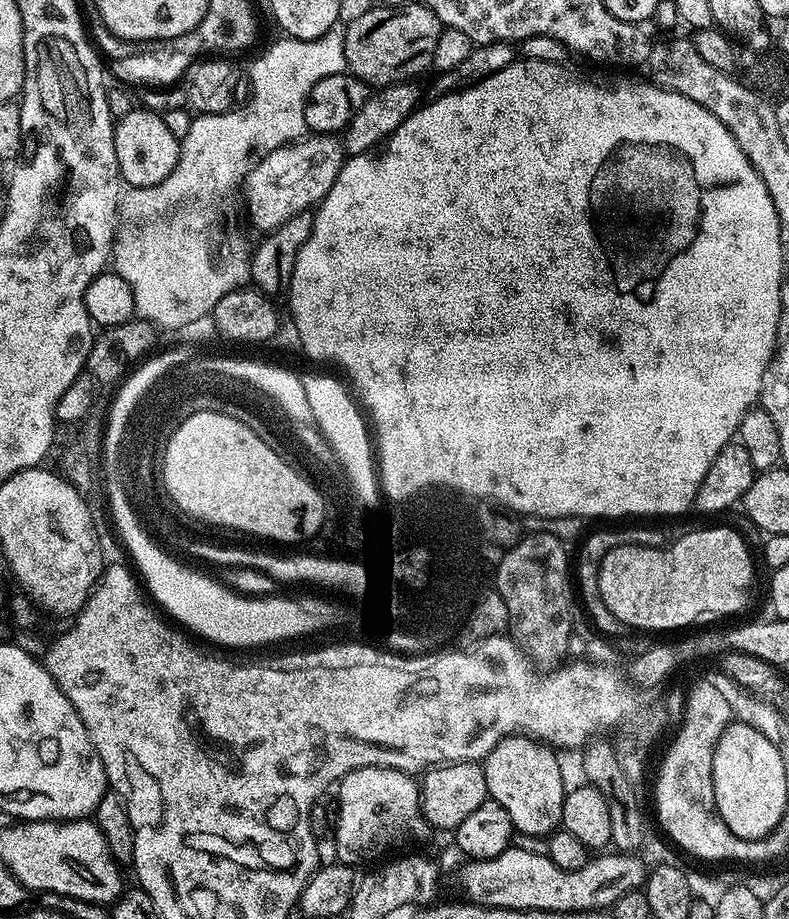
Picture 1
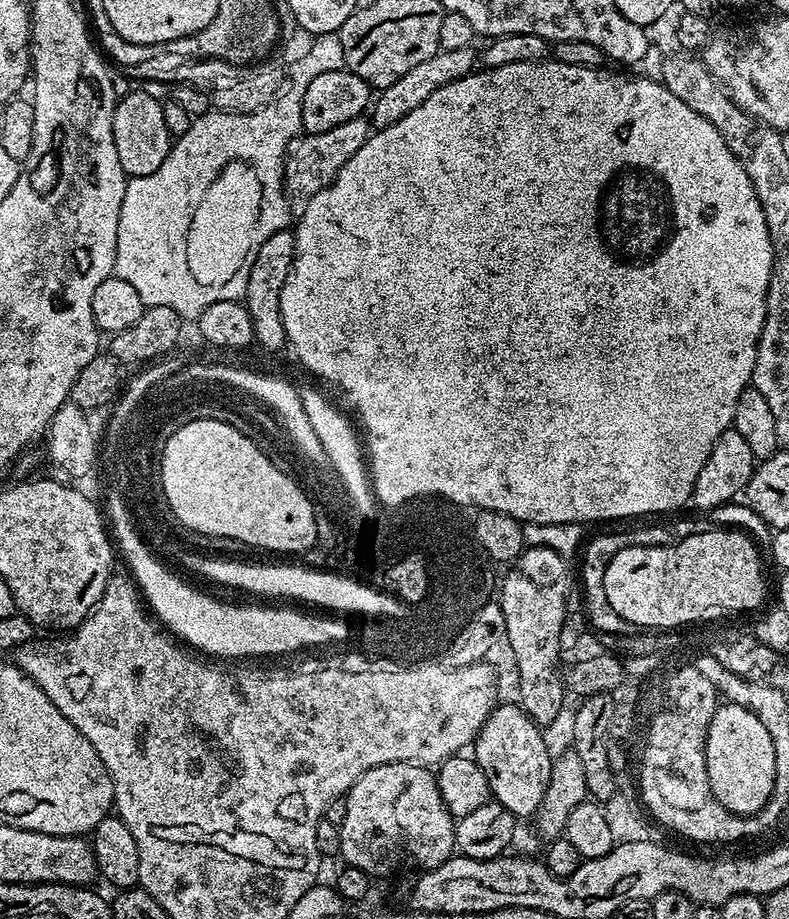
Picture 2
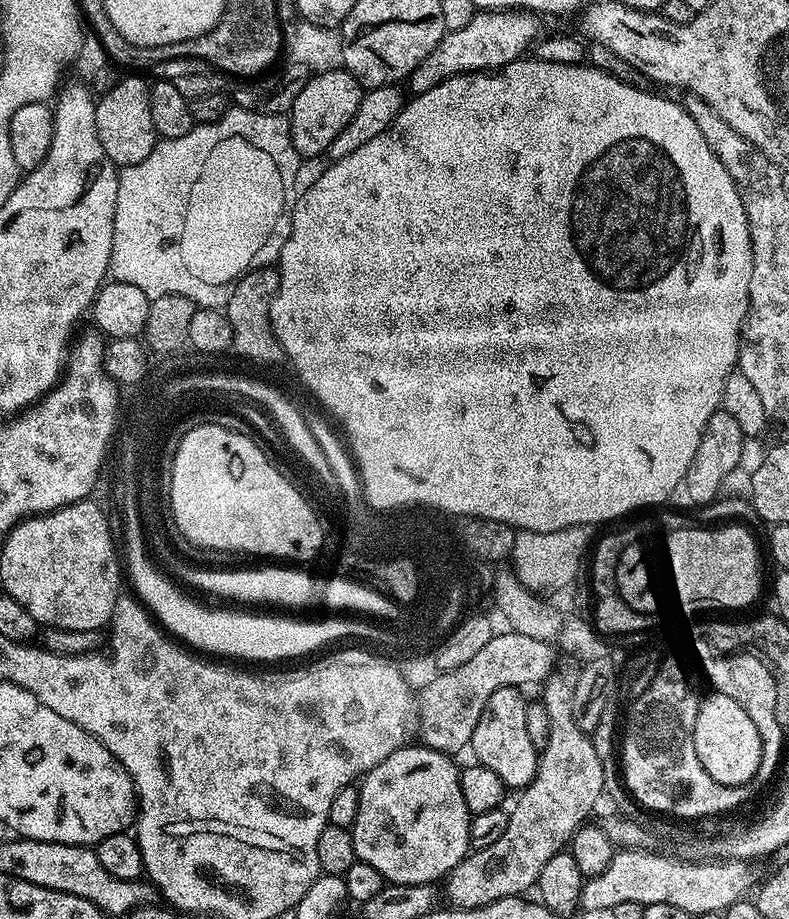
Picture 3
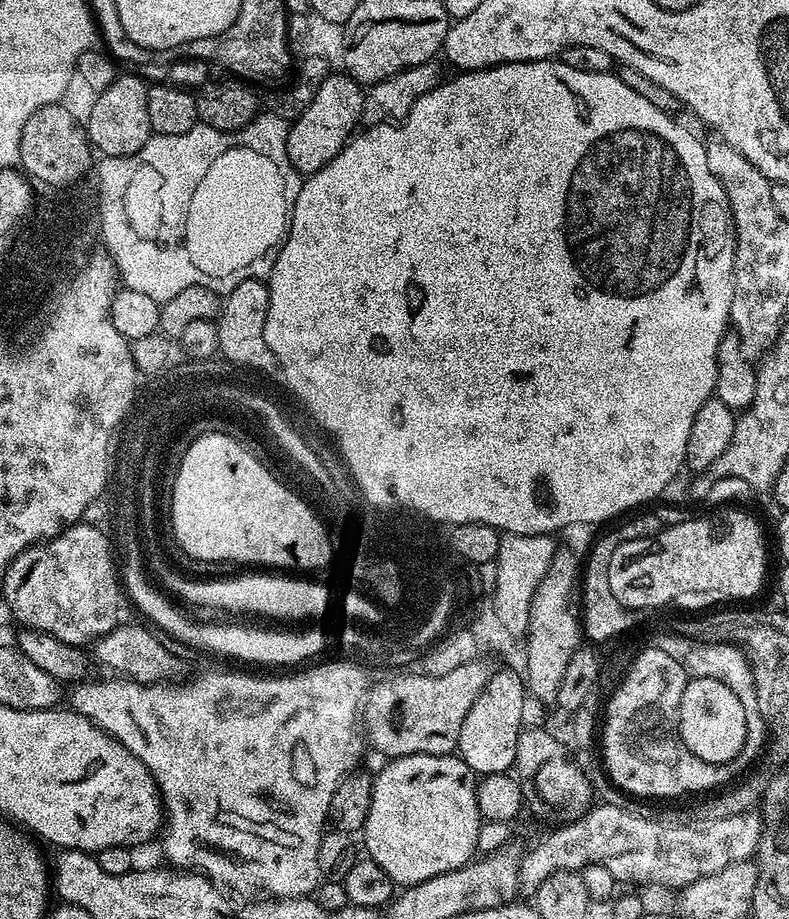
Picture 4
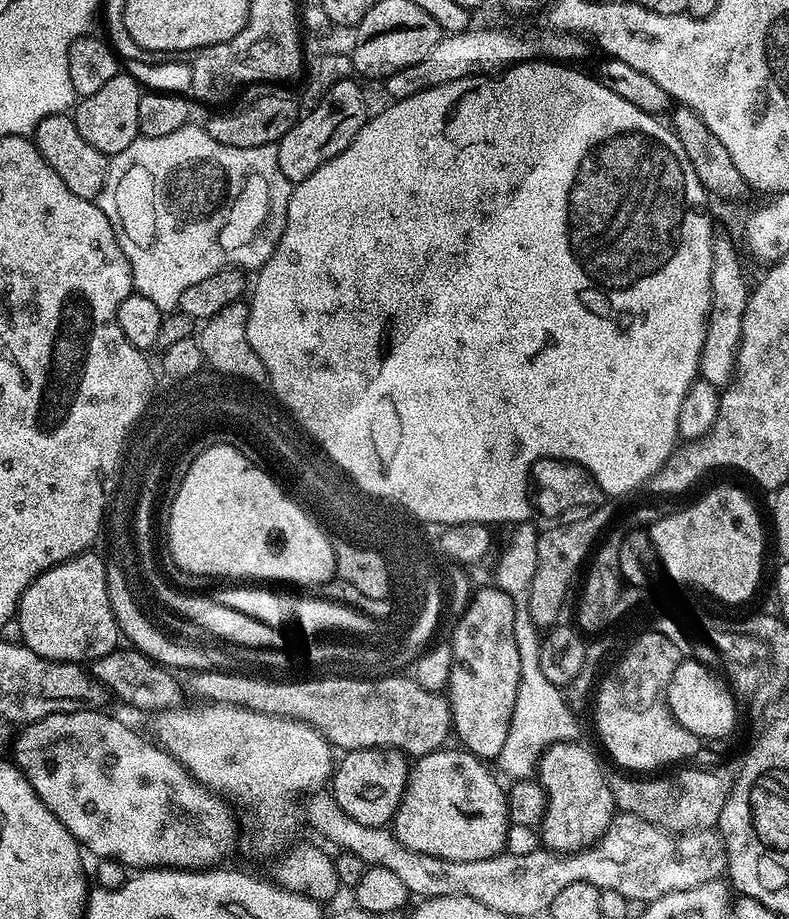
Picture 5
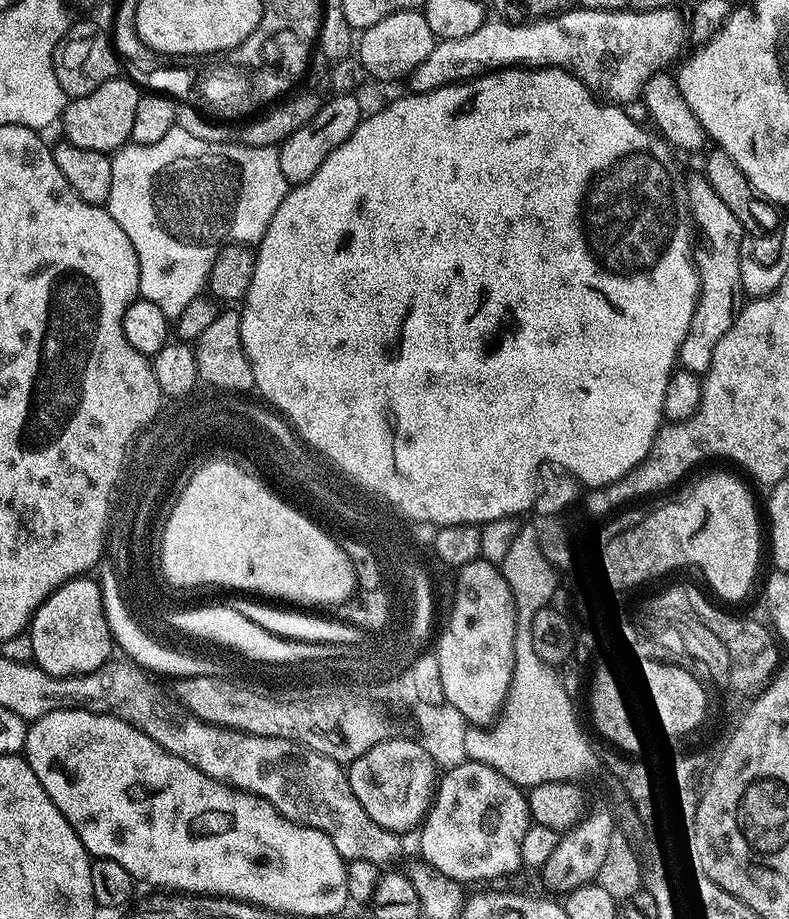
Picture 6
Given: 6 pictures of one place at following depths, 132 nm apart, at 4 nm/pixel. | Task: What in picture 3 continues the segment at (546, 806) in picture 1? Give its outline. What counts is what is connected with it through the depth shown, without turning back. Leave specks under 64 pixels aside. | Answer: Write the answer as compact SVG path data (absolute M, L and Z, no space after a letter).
M520 688L494 690L478 718L478 726L474 726L470 745L475 759L485 768L494 770L508 790L523 790L536 777L538 748L526 734L526 697L522 693Z

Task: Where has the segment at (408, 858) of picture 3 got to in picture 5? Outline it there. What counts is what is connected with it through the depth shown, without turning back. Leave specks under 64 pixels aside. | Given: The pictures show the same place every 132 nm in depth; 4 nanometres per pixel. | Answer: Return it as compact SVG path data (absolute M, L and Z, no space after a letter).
M445 746L419 757L411 765L408 785L390 821L391 831L402 846L414 852L434 854L454 862L474 862L501 855L510 827L505 789L500 789L499 782L488 773L489 765L485 761L470 751L456 748Z

